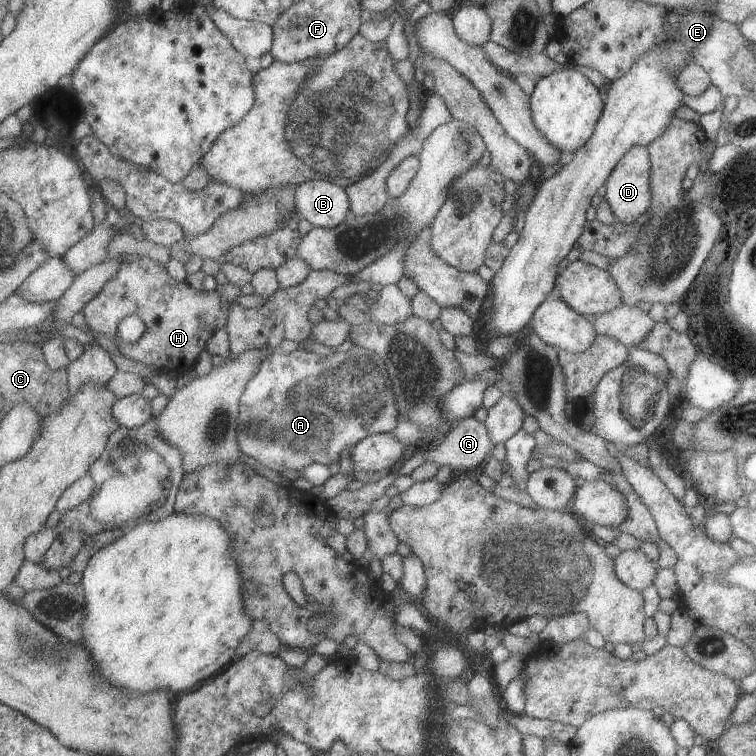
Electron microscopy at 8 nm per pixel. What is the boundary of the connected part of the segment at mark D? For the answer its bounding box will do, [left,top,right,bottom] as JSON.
[604,146,651,224]

